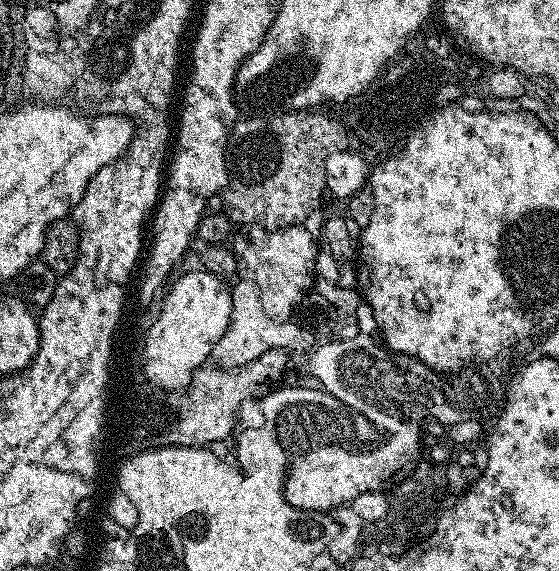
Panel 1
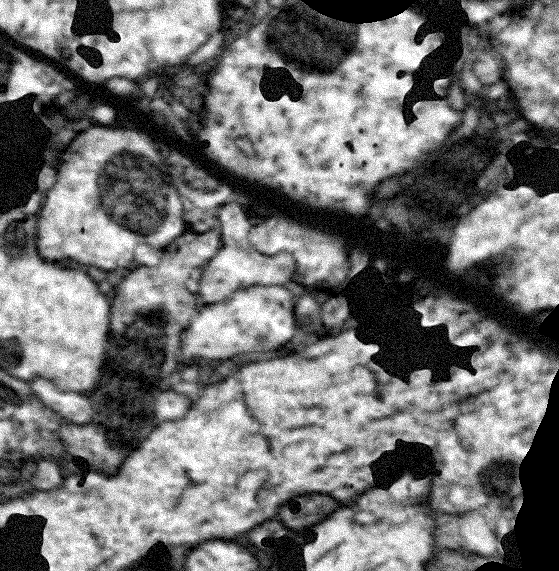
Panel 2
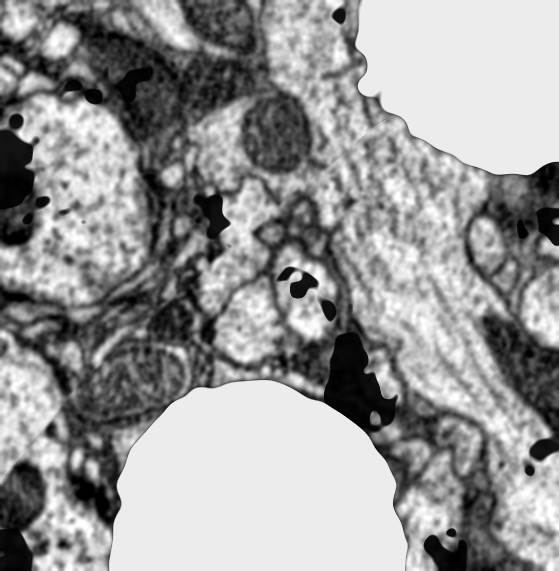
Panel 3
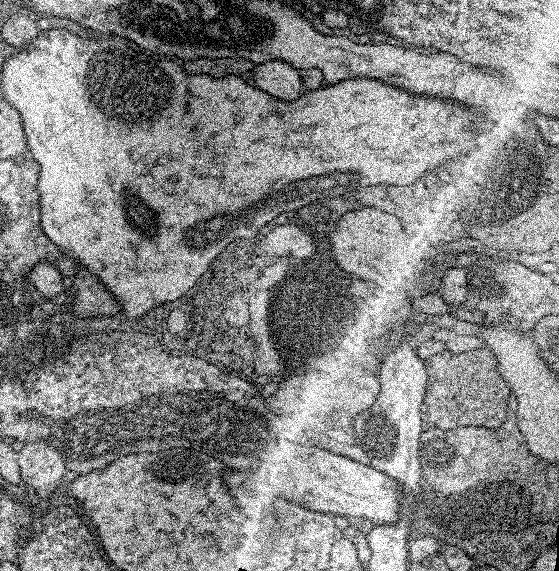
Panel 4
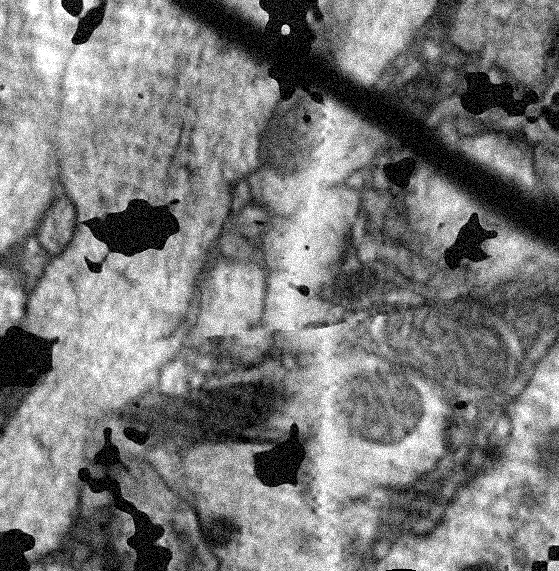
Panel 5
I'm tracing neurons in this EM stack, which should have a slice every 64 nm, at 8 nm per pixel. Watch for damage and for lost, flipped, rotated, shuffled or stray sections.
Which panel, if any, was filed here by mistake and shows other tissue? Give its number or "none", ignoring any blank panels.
4

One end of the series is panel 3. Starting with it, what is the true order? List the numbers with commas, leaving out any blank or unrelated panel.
3, 5, 2, 1

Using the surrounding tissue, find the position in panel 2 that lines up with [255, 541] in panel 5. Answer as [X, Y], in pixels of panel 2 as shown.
[3, 321]

